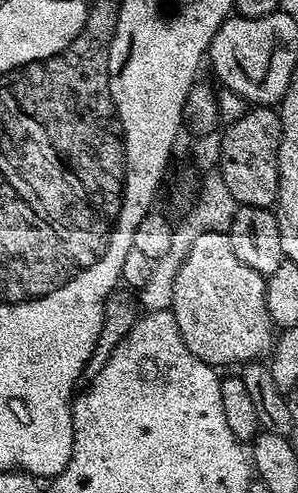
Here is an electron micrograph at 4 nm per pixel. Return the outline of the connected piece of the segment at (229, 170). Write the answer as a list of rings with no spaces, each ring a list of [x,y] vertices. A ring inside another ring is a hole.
[[[266,104],[255,105],[240,120],[227,125],[221,136],[217,169],[237,205],[273,207],[278,201],[278,149],[282,136],[279,111]]]

